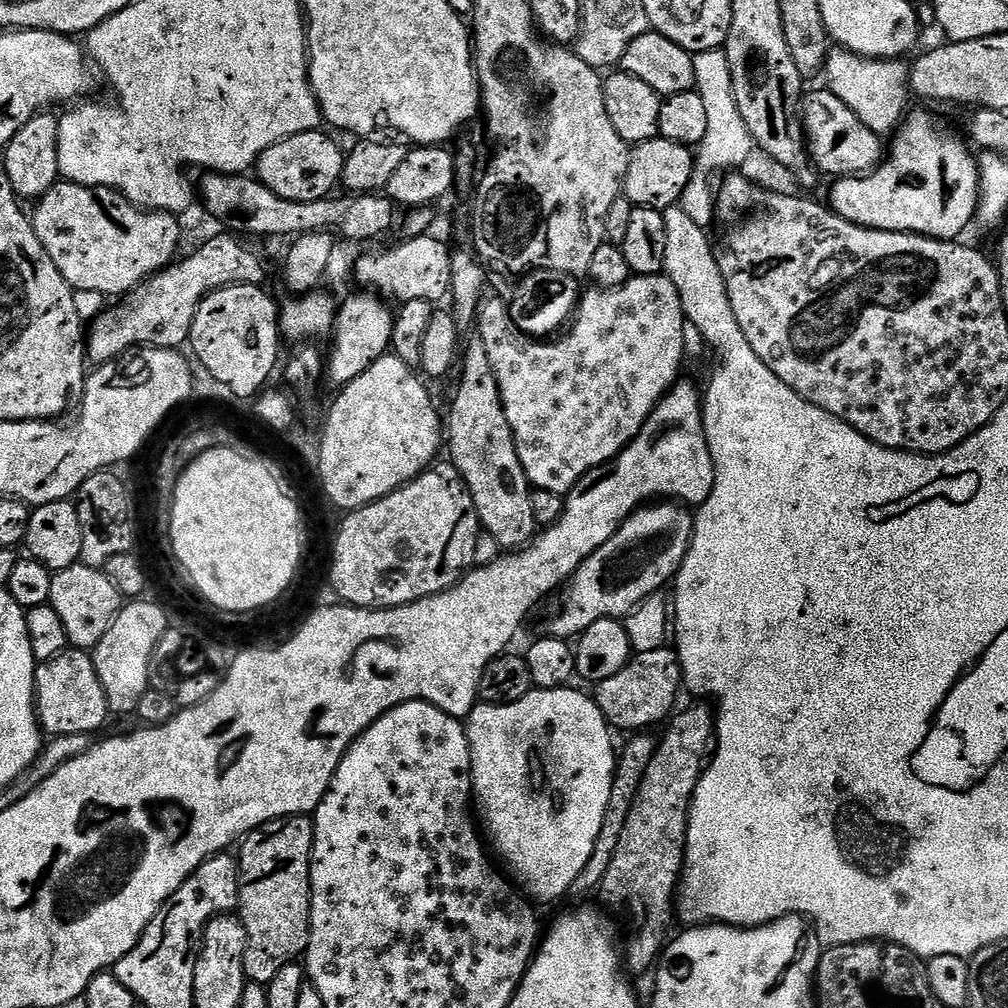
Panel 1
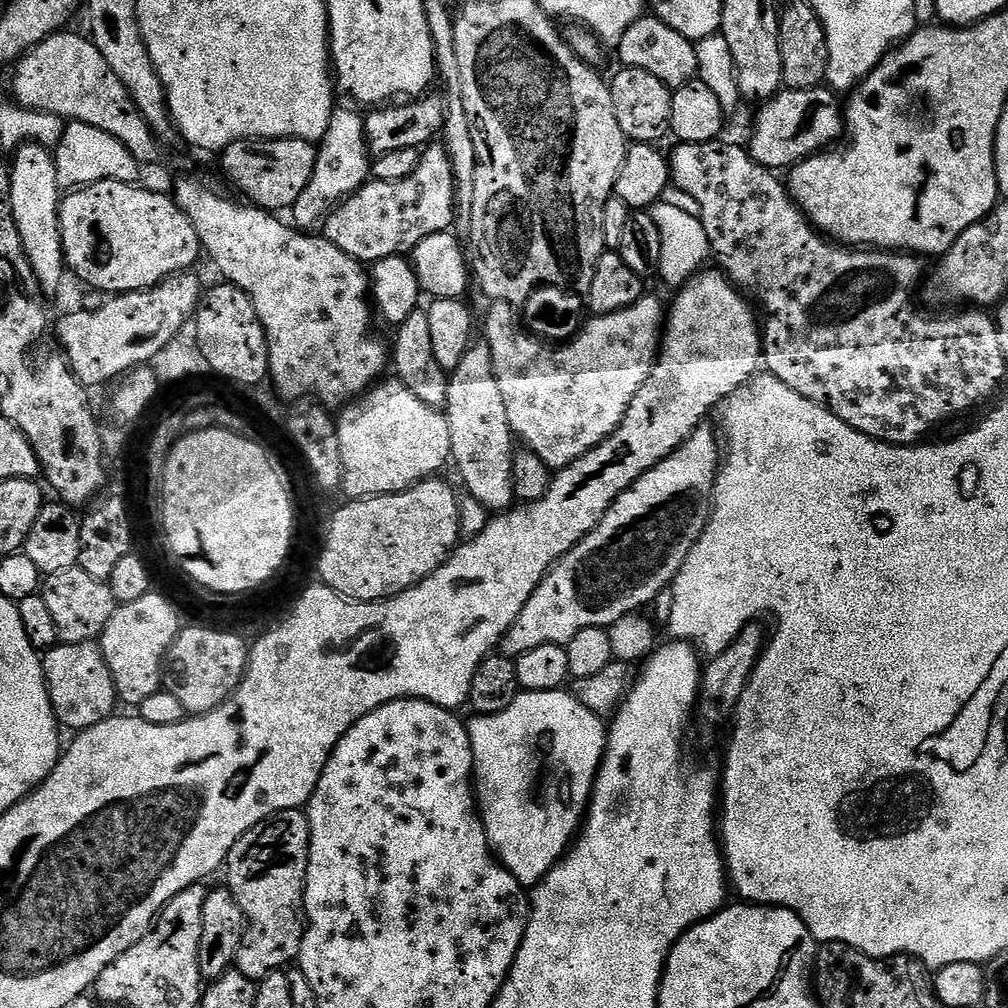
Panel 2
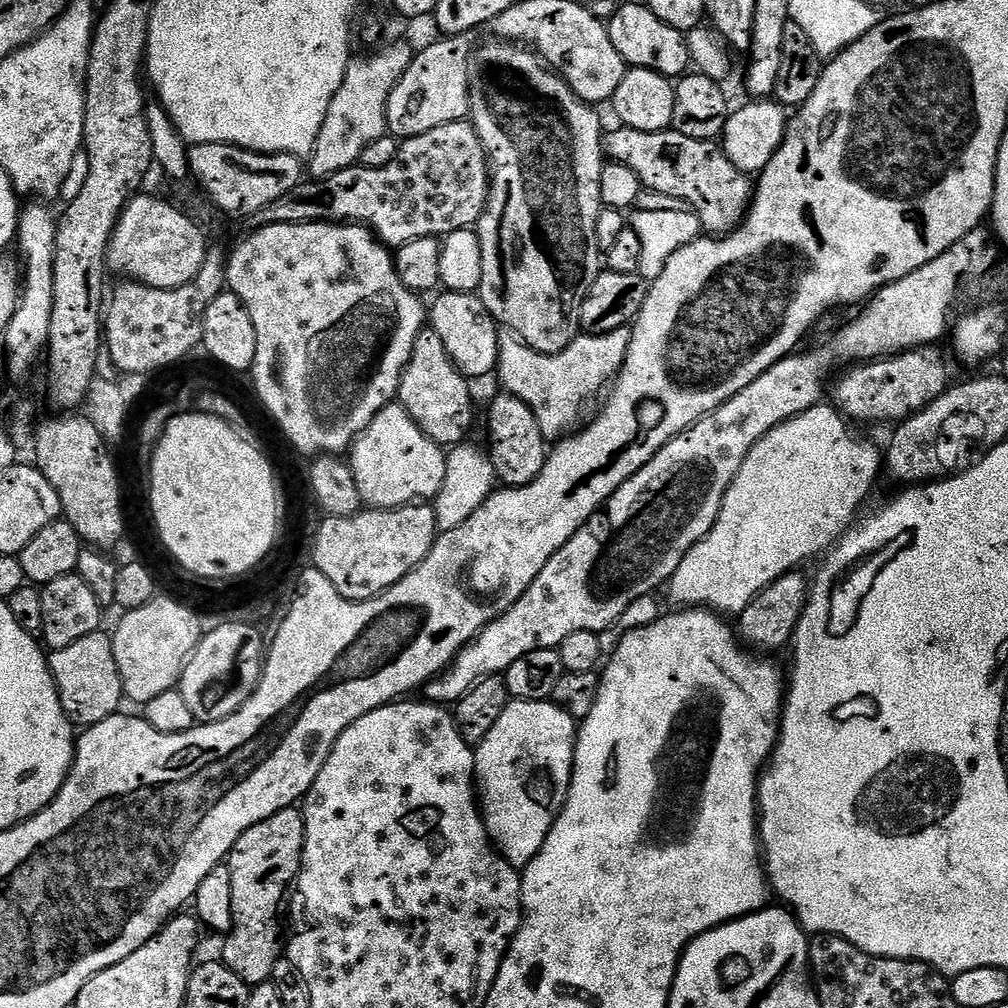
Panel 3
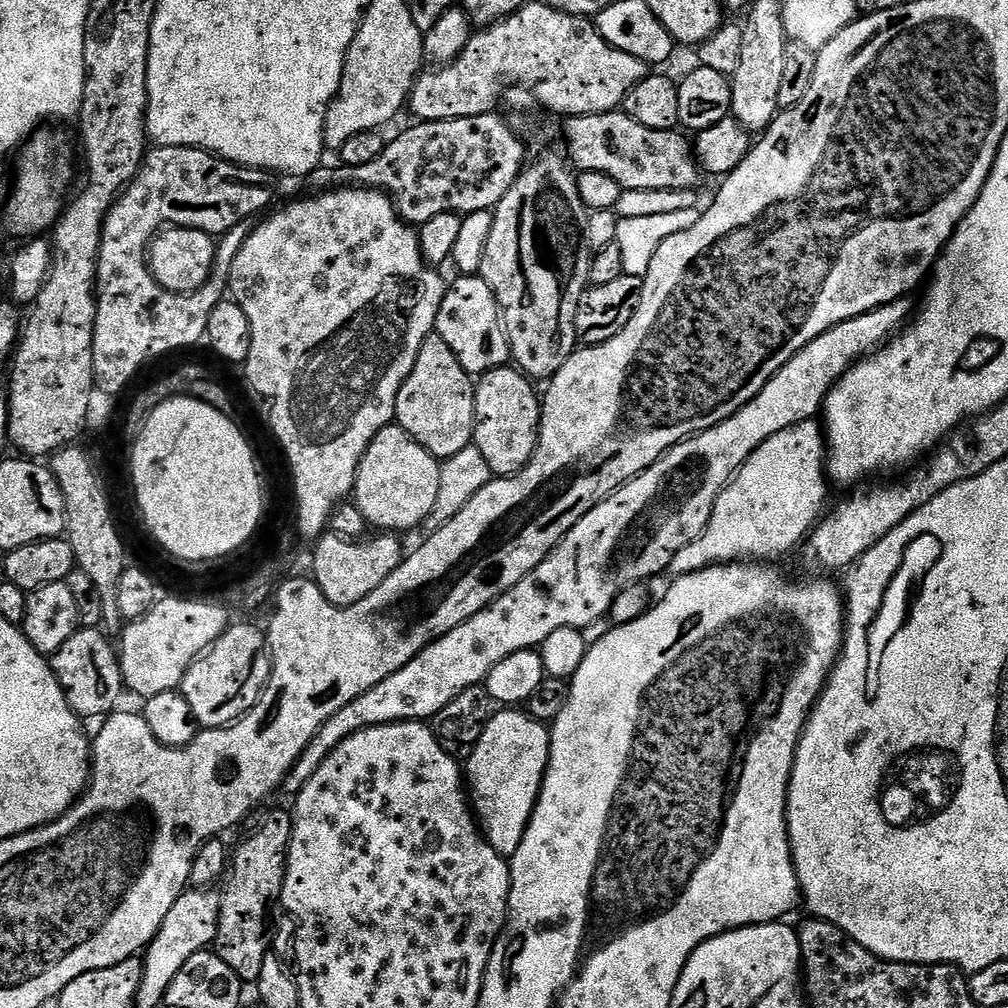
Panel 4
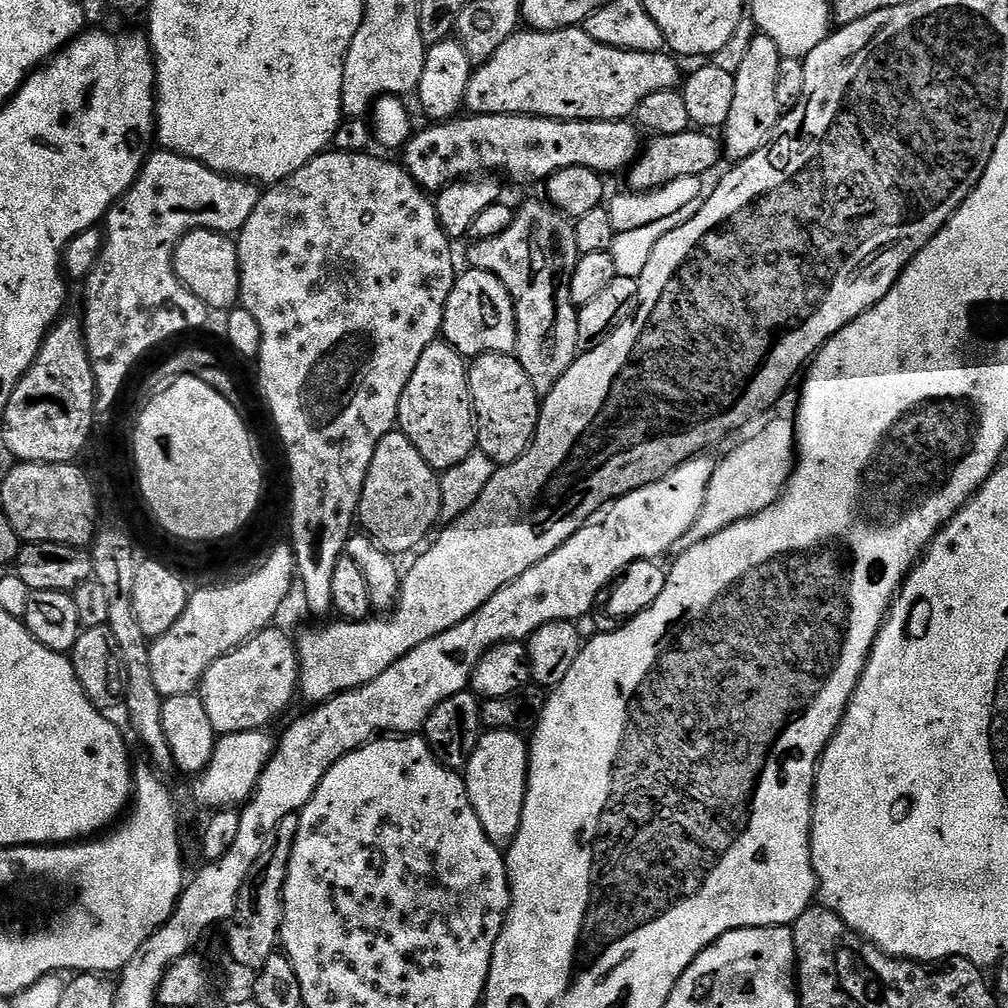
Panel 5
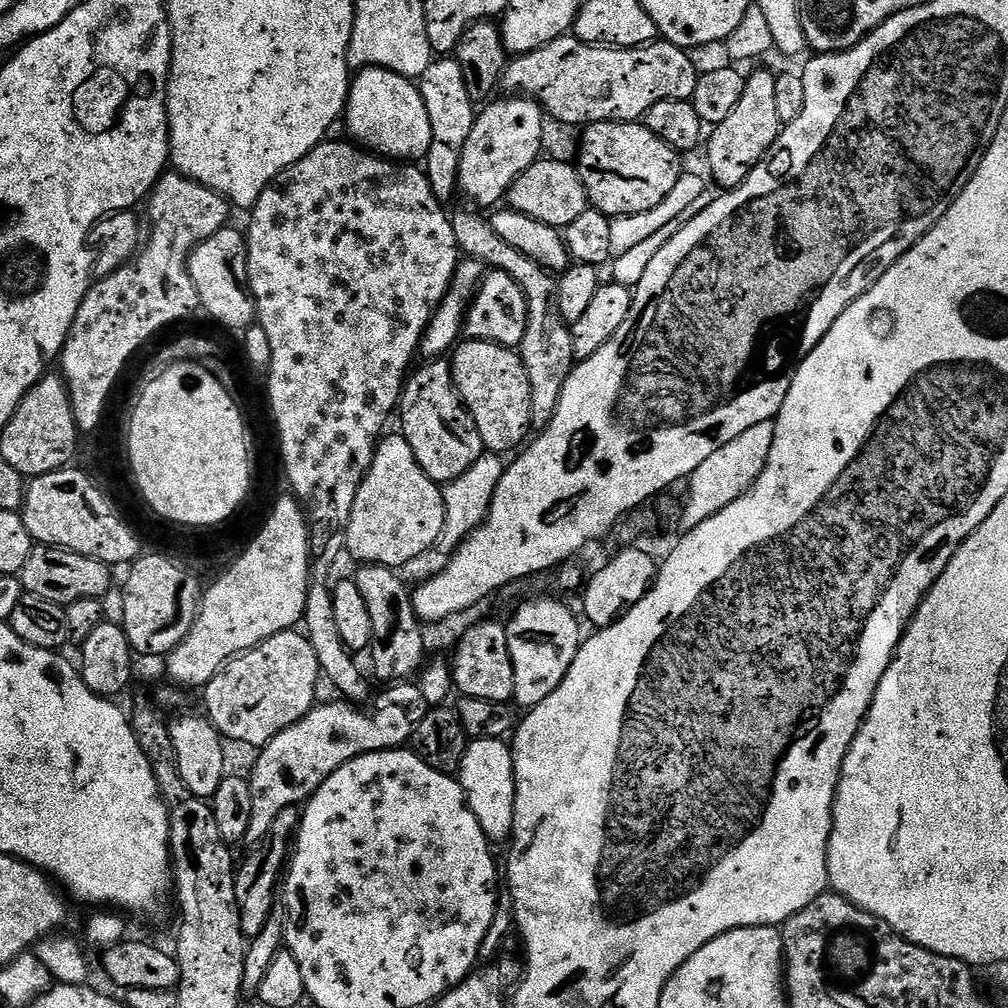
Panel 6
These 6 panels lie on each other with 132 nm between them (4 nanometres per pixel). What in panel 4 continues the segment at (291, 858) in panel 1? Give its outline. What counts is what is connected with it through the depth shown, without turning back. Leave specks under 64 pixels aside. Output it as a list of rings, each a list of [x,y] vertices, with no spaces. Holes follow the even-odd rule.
[[[291,811],[272,812],[261,822],[260,829],[237,852],[235,849],[231,857],[230,875],[222,888],[220,921],[214,951],[242,981],[256,981],[258,974],[262,974],[262,962],[266,962],[270,954],[268,911],[271,910],[272,903],[275,905],[279,901],[280,892],[284,889],[288,848],[291,845]]]

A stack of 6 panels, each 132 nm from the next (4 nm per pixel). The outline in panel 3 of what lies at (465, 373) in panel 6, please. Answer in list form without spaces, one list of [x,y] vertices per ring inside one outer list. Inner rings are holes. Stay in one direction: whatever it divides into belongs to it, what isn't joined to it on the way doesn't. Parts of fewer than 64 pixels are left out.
[[[501,391],[488,408],[488,448],[486,455],[492,461],[495,479],[501,485],[521,488],[534,482],[542,474],[542,466],[548,461],[549,445],[534,418],[534,410],[510,393]]]

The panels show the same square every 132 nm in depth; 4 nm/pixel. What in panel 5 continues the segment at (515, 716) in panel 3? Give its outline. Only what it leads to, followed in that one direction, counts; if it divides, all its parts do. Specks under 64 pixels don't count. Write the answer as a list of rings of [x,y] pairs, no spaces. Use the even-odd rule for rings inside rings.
[[[485,731],[481,735],[474,754],[463,769],[464,785],[468,787],[468,797],[482,822],[482,830],[494,842],[494,846],[506,850],[514,842],[518,826],[522,822],[524,799],[528,789],[528,757],[530,744],[519,736],[519,731]]]

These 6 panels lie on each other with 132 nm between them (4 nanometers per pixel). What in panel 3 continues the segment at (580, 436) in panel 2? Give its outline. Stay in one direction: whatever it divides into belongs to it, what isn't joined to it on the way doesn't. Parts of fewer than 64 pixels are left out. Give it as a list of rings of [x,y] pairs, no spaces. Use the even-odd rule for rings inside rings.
[[[626,327],[597,336],[580,334],[558,354],[538,354],[518,337],[504,334],[500,337],[495,375],[500,376],[499,387],[503,391],[526,402],[526,406],[534,410],[534,418],[538,418],[545,441],[556,442],[569,435],[580,407],[590,403],[615,381],[631,341],[632,329]]]

